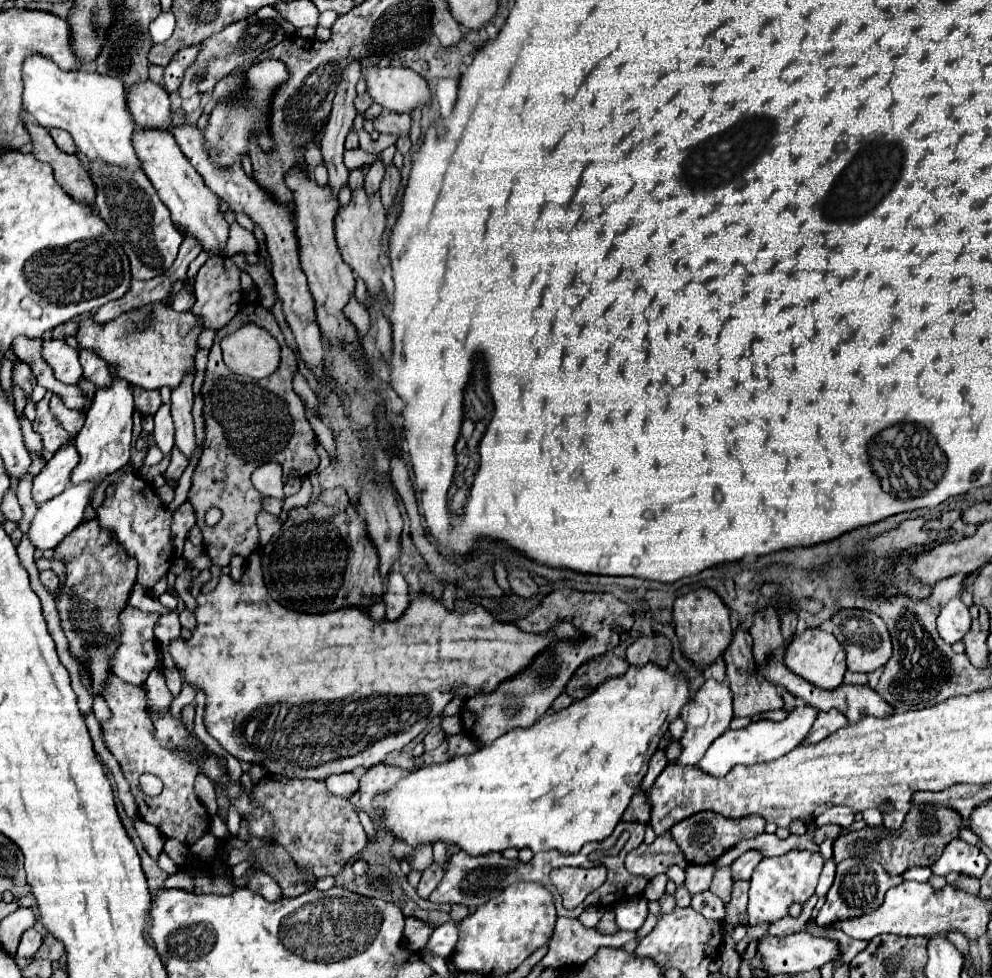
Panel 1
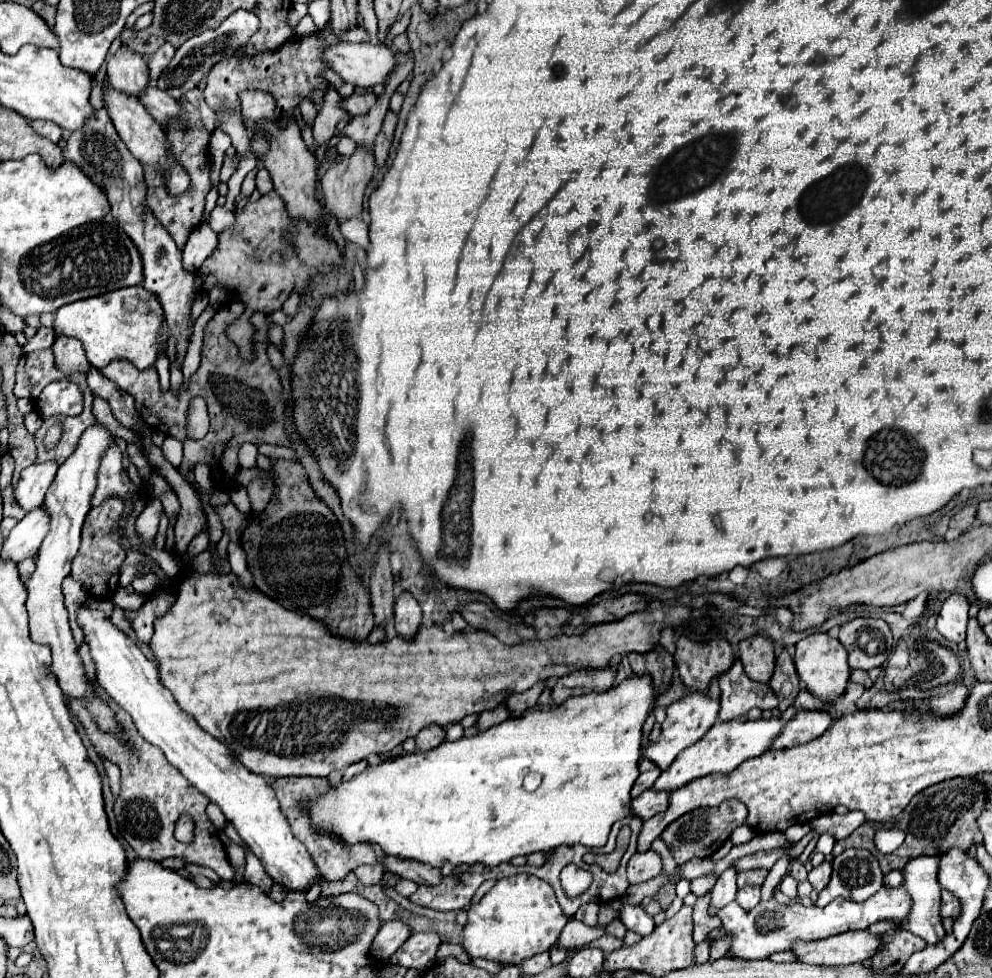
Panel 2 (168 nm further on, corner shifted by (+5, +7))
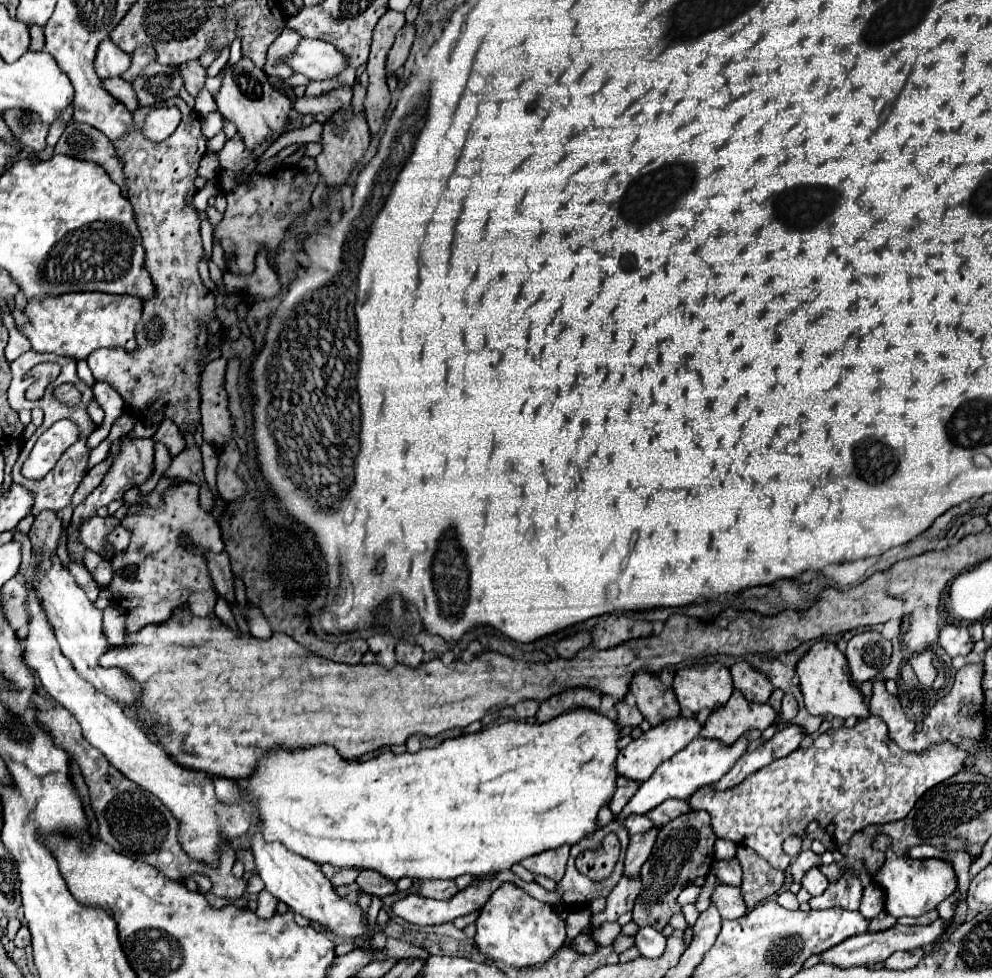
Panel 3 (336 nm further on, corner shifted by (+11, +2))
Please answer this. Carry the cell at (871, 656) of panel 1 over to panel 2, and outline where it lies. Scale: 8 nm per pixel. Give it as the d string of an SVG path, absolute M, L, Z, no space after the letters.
M859 617L841 627L839 641L849 653L851 669L881 667L893 649L891 629L883 619Z

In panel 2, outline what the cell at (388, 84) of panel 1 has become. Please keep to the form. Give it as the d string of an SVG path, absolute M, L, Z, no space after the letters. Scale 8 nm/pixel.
M341 41L337 45L327 45L321 53L321 61L343 81L361 89L385 83L387 75L395 67L393 51L385 45L371 43Z

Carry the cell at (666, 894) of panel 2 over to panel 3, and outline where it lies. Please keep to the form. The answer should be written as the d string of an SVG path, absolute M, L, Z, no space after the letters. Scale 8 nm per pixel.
M691 810L689 814L681 814L673 822L659 828L653 854L641 868L643 892L637 896L637 902L633 908L633 920L637 922L639 928L653 926L655 930L661 930L669 922L669 918L681 910L675 898L679 896L679 892L683 890L683 884L689 878L707 876L713 862L715 840L717 836L711 828L711 816L705 810Z

